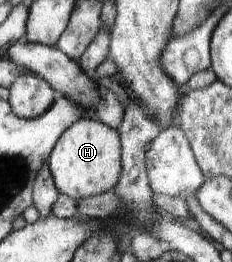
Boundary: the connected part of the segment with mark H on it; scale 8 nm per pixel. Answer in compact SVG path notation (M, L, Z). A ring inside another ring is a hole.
M94 117L80 119L60 135L48 163L56 189L68 197L84 199L113 190L122 175L119 132Z

